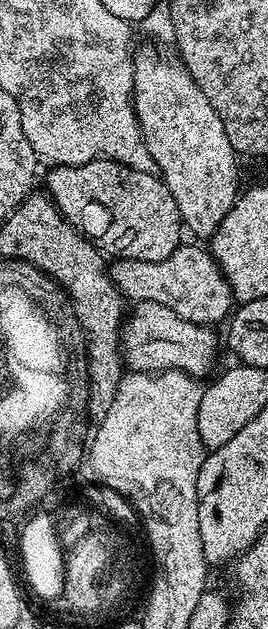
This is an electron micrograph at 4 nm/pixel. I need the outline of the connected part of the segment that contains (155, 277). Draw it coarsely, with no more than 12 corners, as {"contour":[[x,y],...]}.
{"contour":[[208,248],[127,255],[109,276],[128,302],[222,322],[231,289]]}

